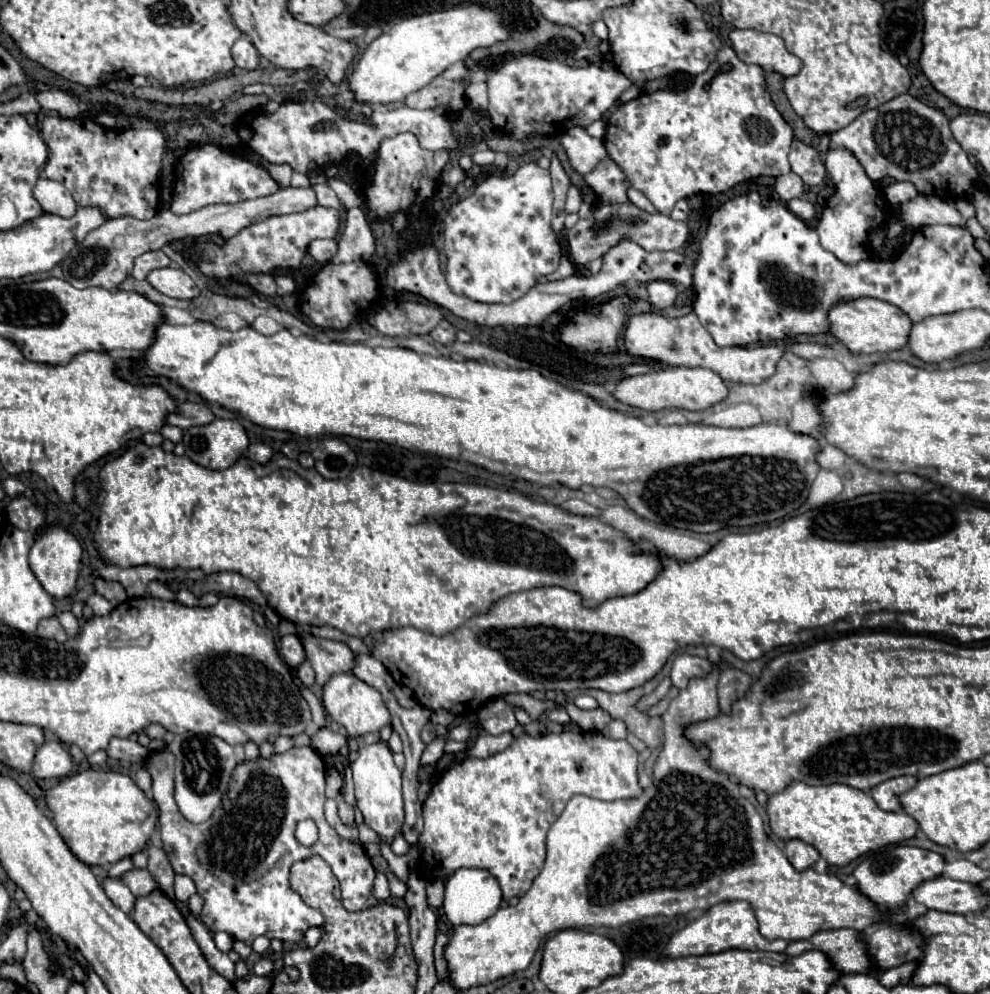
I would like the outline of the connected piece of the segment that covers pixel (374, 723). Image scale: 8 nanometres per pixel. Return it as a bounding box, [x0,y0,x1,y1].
[322,673,390,737]

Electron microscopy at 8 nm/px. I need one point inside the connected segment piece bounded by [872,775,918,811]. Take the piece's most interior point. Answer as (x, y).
(887, 795)

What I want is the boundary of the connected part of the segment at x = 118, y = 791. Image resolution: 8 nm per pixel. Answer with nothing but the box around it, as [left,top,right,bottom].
[46,769,158,865]

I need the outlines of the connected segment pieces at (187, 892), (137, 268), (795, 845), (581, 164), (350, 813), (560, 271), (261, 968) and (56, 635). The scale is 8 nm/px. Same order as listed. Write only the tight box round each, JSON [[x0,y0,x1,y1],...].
[[174,875,196,901],[132,251,170,279],[786,839,820,871],[562,127,606,173],[338,797,354,825],[548,255,576,281],[254,959,274,977],[38,617,68,641]]

